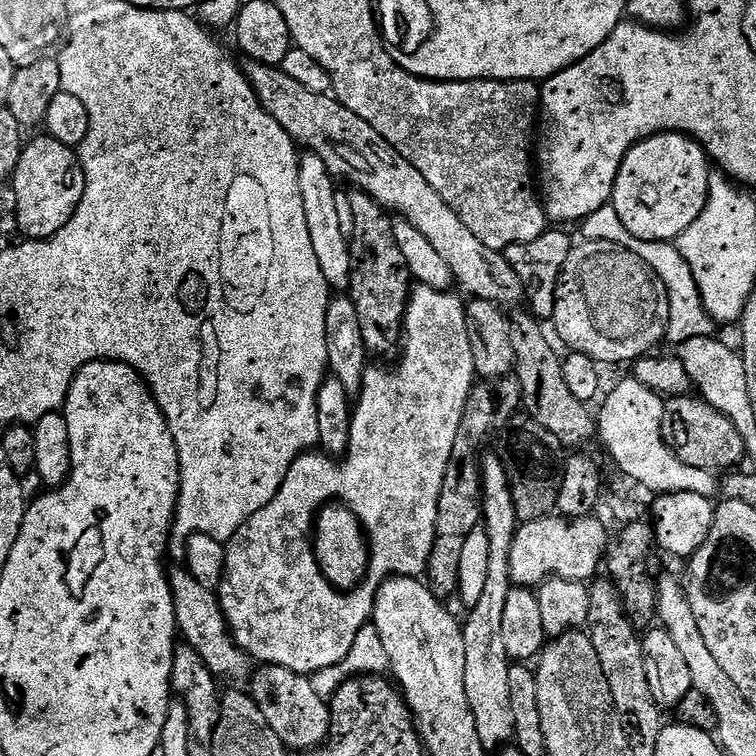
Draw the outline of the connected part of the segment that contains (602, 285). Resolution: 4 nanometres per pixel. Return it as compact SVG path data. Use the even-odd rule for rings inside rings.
M584 240L573 247L560 275L551 318L551 323L556 324L556 332L560 335L559 343L564 343L565 349L586 354L601 366L620 364L623 360L635 362L641 356L649 355L655 349L652 347L667 337L669 318L670 302L666 286L658 274L654 274L654 270L646 266L642 258L638 258L638 254L614 242Z

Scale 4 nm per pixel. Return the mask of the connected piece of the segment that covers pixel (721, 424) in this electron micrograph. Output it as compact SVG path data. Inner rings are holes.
M689 394L687 396L670 396L664 400L665 409L662 411L662 438L666 442L666 446L674 452L674 454L686 466L700 467L704 469L732 470L737 467L736 464L740 459L745 459L745 451L743 438L739 436L738 430L735 429L734 422L726 415L715 409L714 406L701 399L699 395Z

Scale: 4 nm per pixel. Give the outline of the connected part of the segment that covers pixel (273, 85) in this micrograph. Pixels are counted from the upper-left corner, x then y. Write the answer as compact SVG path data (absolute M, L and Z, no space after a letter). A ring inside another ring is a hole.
M255 62L247 66L249 68L246 68L246 75L252 81L252 89L255 90L260 104L290 134L297 145L304 147L305 144L308 147L305 149L311 155L322 158L322 162L326 162L332 177L339 178L341 181L342 179L349 180L353 189L373 196L383 208L388 209L389 213L399 214L408 219L418 230L422 230L422 234L430 238L434 250L438 250L446 266L450 266L455 283L461 284L469 292L467 294L469 297L477 300L491 300L493 304L501 306L521 303L524 300L522 282L518 274L514 274L514 266L510 266L503 251L486 246L478 238L474 238L466 222L462 222L462 218L458 218L458 214L450 210L450 206L446 206L442 194L438 194L438 190L434 190L434 186L430 186L430 182L426 182L426 178L422 178L422 174L414 170L414 166L406 162L406 158L402 158L402 154L398 154L394 146L390 146L390 142L386 142L386 138L382 138L382 134L374 130L374 126L370 126L370 122L362 122L362 118L358 118L358 114L354 114L345 104L340 103L335 95L314 94L314 90L306 90L306 86L294 82L294 78L290 78L290 74L286 74L279 66Z

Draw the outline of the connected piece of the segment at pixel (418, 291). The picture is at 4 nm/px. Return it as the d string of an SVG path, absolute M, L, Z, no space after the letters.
M425 284L413 287L412 296L408 300L408 313L404 315L404 335L402 337L402 352L404 348L404 357L400 360L400 365L397 368L375 368L375 366L369 366L364 370L364 385L360 387L358 393L358 399L355 401L354 411L352 414L352 425L350 426L350 442L346 449L346 455L344 461L339 464L336 459L328 454L320 454L324 456L312 456L316 454L305 454L290 466L290 470L286 474L286 478L282 482L279 494L273 498L266 506L262 506L262 510L258 510L258 514L254 514L247 522L238 529L238 531L226 541L226 547L224 553L226 554L226 562L224 563L224 576L220 579L220 586L218 589L218 599L222 610L224 611L224 617L228 623L229 629L232 634L232 639L235 640L236 645L241 648L253 661L259 662L261 665L273 664L274 666L282 666L286 670L294 670L298 674L303 676L311 677L312 673L318 670L326 670L326 666L334 666L334 662L342 662L342 658L346 658L346 654L350 651L350 646L354 646L354 638L358 638L358 630L362 630L362 626L366 626L370 623L372 618L372 611L374 610L374 602L376 601L376 590L377 585L371 584L368 581L368 576L376 576L380 572L379 579L381 581L389 580L391 576L415 576L417 578L423 577L428 570L428 563L432 557L432 551L434 550L434 538L436 537L436 527L438 526L438 498L440 497L440 491L442 490L442 478L446 474L446 466L450 462L450 454L454 450L454 446L461 439L462 436L462 425L464 423L464 414L470 404L470 397L474 391L474 377L476 376L476 363L474 362L474 354L470 350L470 334L468 333L468 327L466 326L466 314L464 313L465 301L459 300L455 296L455 291L452 290L441 290L438 288L431 288Z

